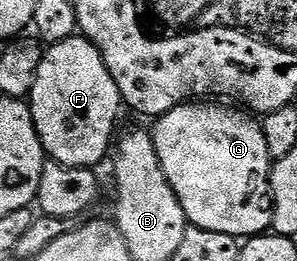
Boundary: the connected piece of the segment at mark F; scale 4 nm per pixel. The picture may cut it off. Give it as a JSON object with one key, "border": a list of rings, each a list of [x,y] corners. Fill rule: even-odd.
{"border":[[[73,37],[61,43],[53,43],[45,50],[42,65],[38,65],[38,77],[34,81],[30,106],[36,132],[49,160],[71,167],[95,168],[96,163],[103,161],[108,146],[109,151],[113,146],[112,130],[116,127],[122,100],[118,85],[114,85],[114,77],[110,77],[110,69],[106,69],[102,61],[100,50],[89,39]]]}

